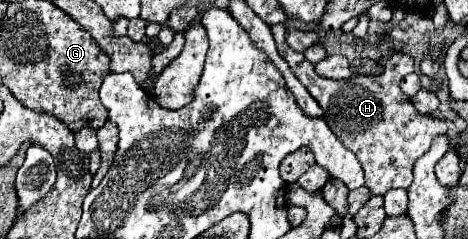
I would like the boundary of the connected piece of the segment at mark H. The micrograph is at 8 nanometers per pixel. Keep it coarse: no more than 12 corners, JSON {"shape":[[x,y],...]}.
{"shape":[[273,25],[279,55],[357,155],[371,195],[407,189],[443,119],[399,89],[395,53],[379,75],[331,81]]}

